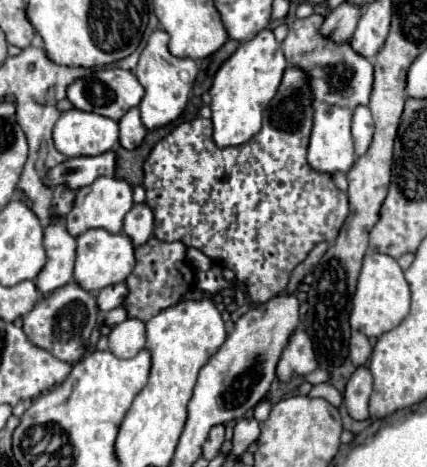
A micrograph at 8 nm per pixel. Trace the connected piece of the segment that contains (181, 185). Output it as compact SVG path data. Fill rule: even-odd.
M289 67L285 69L283 81L279 85L279 91L275 95L275 99L267 105L267 109L263 111L263 127L261 131L249 139L243 145L237 147L227 147L221 149L215 145L213 135L211 135L211 119L203 119L197 117L193 121L181 123L177 125L167 137L163 137L149 153L147 161L145 161L145 181L143 187L147 189L147 199L145 203L153 209L155 213L155 237L161 241L181 241L185 247L195 247L201 249L211 261L217 261L221 267L227 267L235 273L239 283L245 283L249 287L249 295L253 303L265 303L269 301L273 295L281 293L287 287L289 275L291 271L307 257L307 253L321 241L335 241L339 235L341 225L345 223L347 215L349 215L349 203L347 203L347 193L339 191L333 183L331 177L325 177L325 173L317 173L313 167L309 167L307 163L307 145L309 145L309 133L311 133L311 125L313 125L313 107L311 107L311 91L309 91L309 77L297 69L297 67Z

